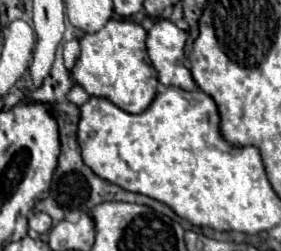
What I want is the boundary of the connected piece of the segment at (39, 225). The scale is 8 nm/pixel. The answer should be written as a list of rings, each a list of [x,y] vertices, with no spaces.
[[[36,212],[36,214],[32,214],[32,216],[28,218],[28,226],[30,226],[32,230],[36,230],[38,234],[42,234],[42,232],[48,232],[48,230],[52,228],[52,220],[50,220],[48,214]]]

